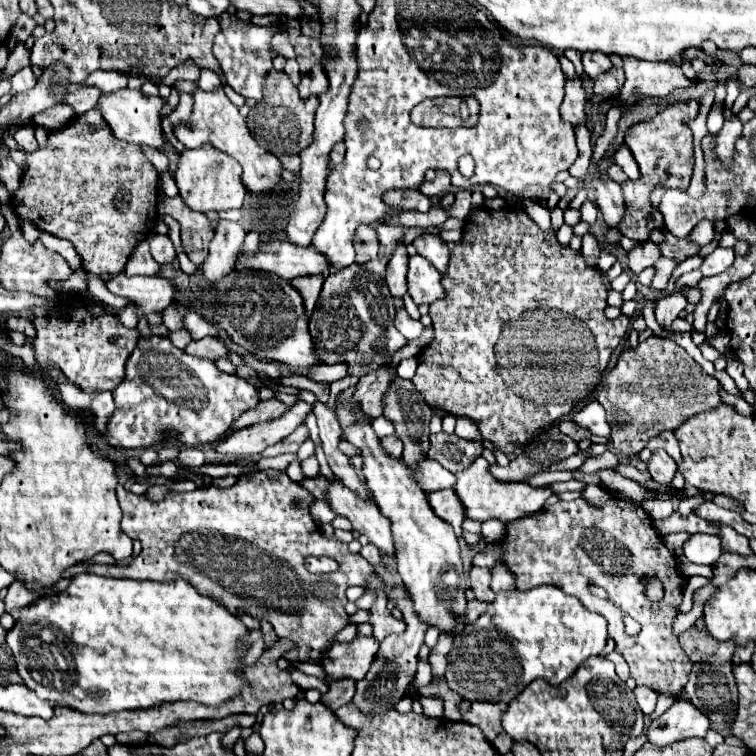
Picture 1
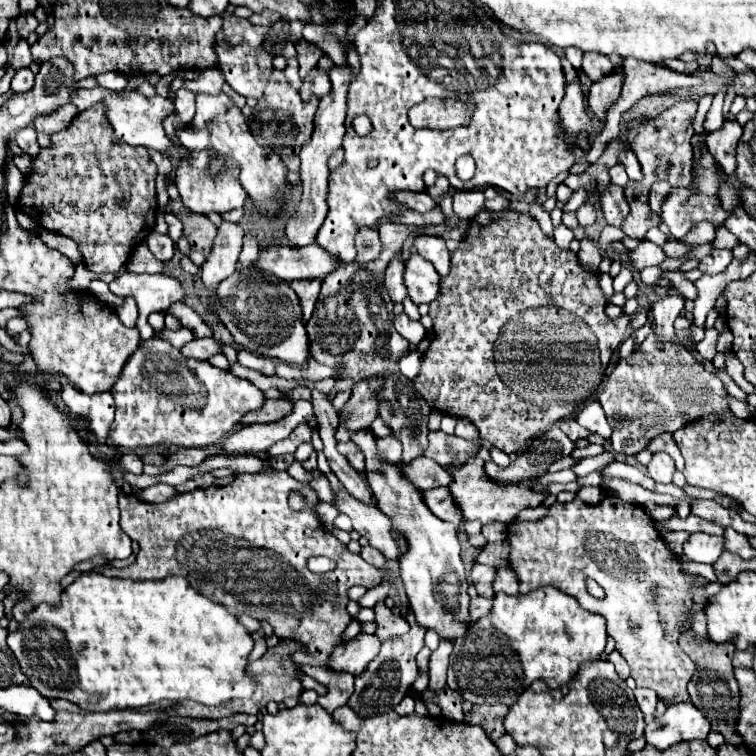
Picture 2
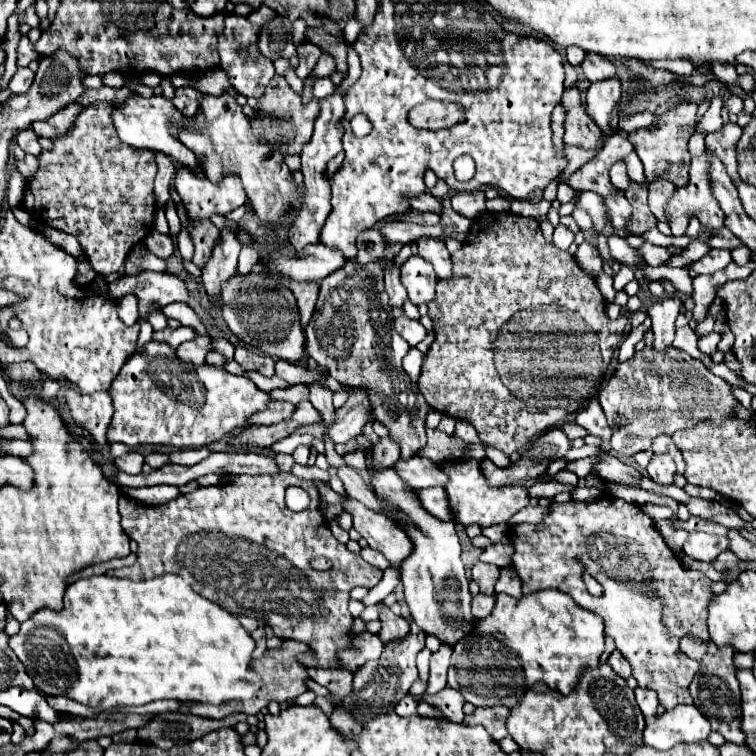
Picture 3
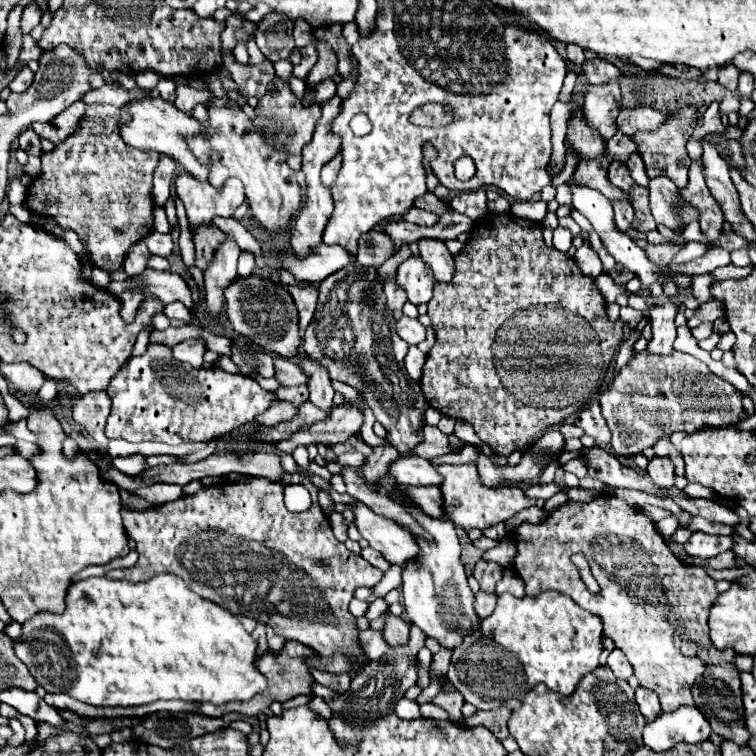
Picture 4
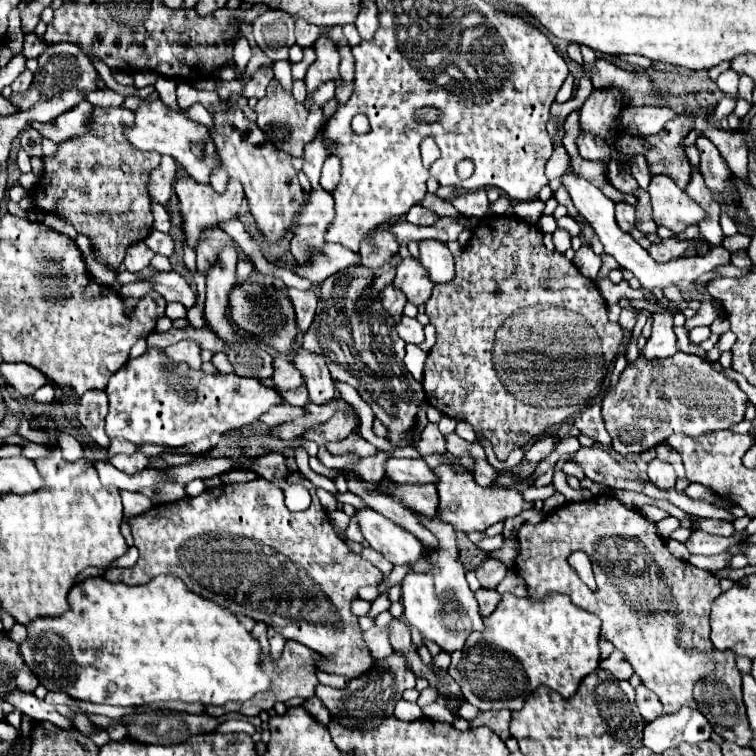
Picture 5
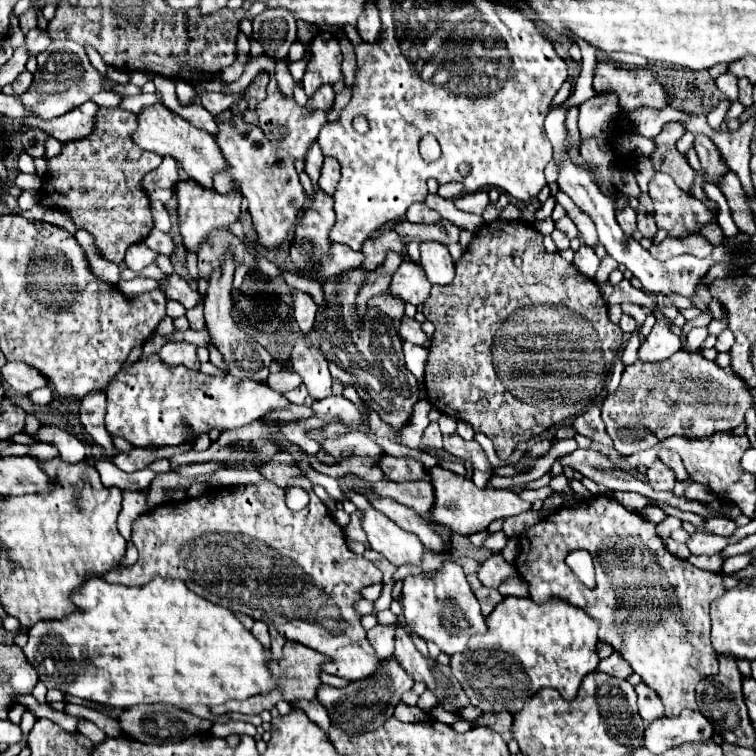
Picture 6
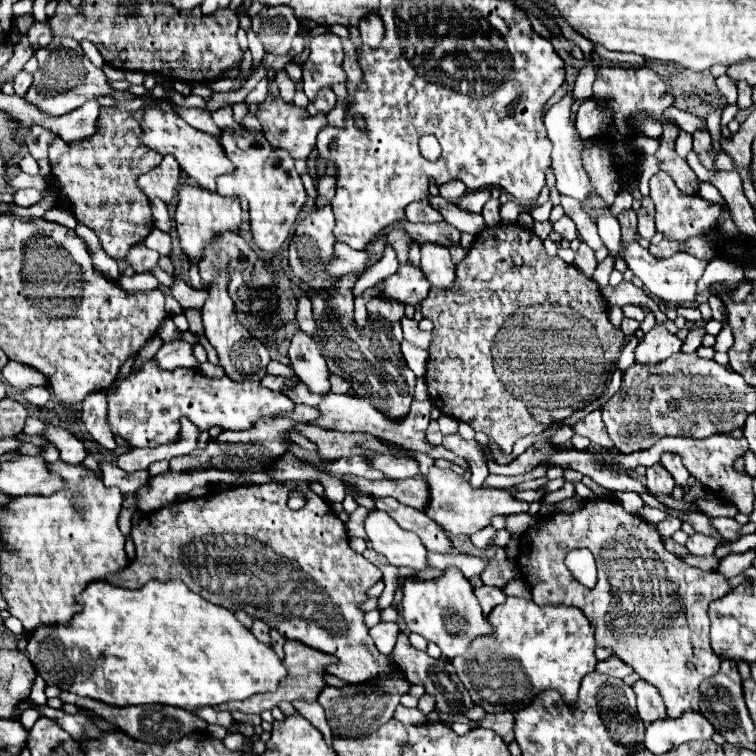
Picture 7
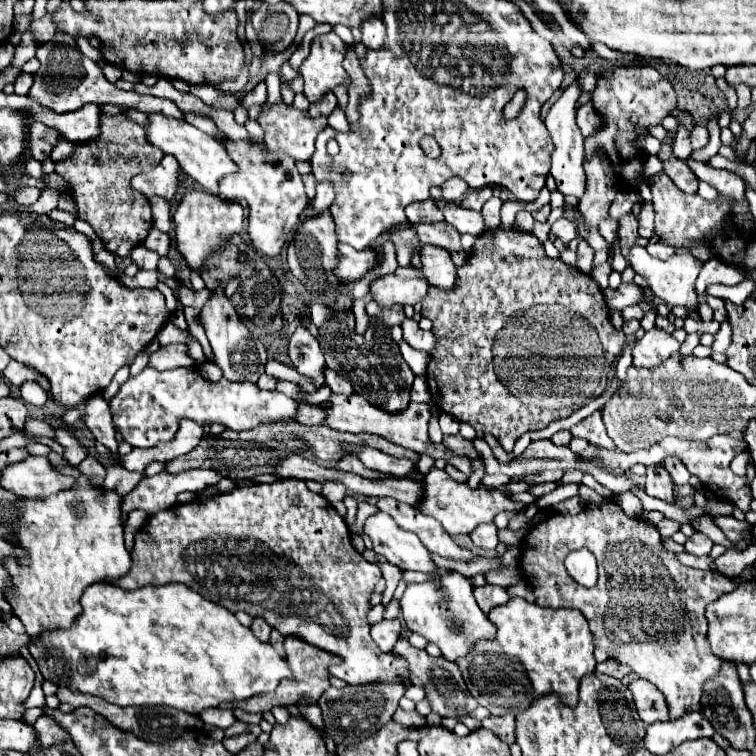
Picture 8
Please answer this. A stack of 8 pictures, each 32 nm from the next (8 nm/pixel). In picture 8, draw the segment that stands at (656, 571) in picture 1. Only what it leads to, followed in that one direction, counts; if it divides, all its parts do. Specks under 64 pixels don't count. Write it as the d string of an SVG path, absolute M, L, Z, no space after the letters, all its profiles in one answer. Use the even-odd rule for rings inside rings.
M602 502L602 504L586 504L580 514L558 514L550 516L544 522L532 526L520 544L520 566L530 584L536 604L550 608L576 608L580 610L594 634L594 644L608 652L610 658L630 666L640 678L652 682L666 698L670 718L680 718L684 712L700 712L700 696L702 684L716 672L720 672L722 660L716 658L710 650L706 632L706 606L718 600L722 594L732 592L736 584L716 570L694 570L686 568L678 562L678 558L664 550L662 538L654 524L630 518L622 512L618 502ZM576 548L588 548L598 560L598 586L592 590L574 582L570 574L566 574L564 558L568 552Z

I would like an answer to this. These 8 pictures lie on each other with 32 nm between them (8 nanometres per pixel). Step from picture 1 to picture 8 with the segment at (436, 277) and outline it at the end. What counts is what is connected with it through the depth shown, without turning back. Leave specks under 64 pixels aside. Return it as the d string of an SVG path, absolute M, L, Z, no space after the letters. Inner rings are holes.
M398 266L394 274L372 282L370 292L372 292L372 298L384 306L392 306L392 304L414 306L426 296L428 288L430 284L428 280L424 280L424 274L420 268Z

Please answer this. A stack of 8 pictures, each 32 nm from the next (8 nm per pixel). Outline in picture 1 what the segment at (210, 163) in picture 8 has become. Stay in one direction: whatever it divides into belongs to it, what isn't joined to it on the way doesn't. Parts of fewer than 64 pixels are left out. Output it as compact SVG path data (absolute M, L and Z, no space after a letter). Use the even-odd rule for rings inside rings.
M124 88L124 90L112 92L112 94L102 94L96 108L102 112L102 118L106 120L106 124L110 126L112 134L118 140L124 140L130 144L148 144L148 146L160 148L166 144L166 140L162 136L162 126L160 126L162 104L164 104L164 100L160 96L146 96L140 90Z

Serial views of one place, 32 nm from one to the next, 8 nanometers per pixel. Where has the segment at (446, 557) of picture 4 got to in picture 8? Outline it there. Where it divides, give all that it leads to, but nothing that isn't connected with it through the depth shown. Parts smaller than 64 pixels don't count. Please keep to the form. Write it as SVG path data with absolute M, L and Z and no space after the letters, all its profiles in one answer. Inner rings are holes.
M450 570L450 574L442 576L440 582L422 582L422 584L408 584L404 590L404 596L400 600L400 608L402 608L402 618L406 622L406 626L424 636L428 642L434 642L440 650L442 656L450 662L454 662L458 656L464 656L466 652L470 652L472 644L476 644L476 640L480 638L492 638L496 636L496 628L494 624L486 618L486 614L480 610L474 594L472 594L472 584L470 580L466 580L460 572Z

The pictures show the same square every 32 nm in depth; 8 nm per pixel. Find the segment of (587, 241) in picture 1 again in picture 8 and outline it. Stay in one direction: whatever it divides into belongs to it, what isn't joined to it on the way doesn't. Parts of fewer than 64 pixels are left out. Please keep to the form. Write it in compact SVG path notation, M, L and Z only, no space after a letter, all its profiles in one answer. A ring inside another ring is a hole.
M580 240L578 244L578 250L576 250L576 268L584 274L590 274L592 272L592 264L594 264L594 250L588 246L586 240Z

